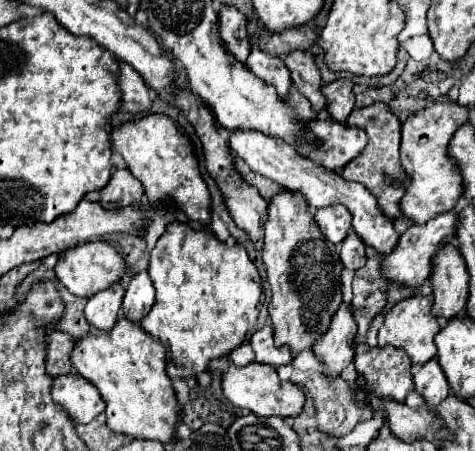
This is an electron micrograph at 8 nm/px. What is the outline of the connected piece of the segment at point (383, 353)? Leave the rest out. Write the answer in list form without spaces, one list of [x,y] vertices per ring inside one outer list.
[[[356,345],[356,371],[366,381],[376,395],[394,397],[396,401],[404,401],[408,391],[414,389],[412,381],[412,363],[402,349],[392,347],[368,347]]]

